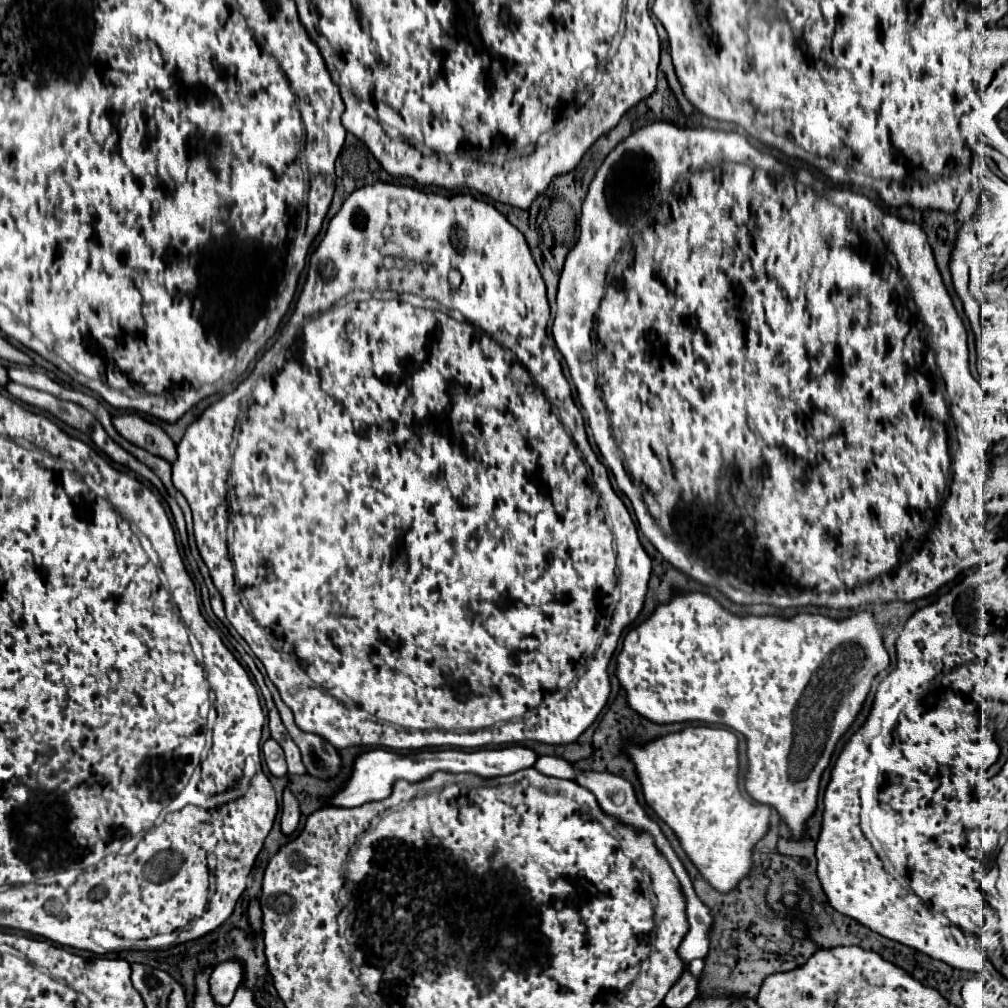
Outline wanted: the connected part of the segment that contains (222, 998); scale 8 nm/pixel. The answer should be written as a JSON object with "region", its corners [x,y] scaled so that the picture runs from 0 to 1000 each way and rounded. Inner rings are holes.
{"region":[[[234,951],[219,954],[208,967],[208,983],[214,995],[226,997],[241,972],[242,958]]]}

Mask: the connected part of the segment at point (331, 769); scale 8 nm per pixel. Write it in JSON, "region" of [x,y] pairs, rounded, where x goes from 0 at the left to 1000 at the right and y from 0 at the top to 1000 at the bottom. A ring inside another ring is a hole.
{"region":[[[272,689],[272,695],[274,695],[276,703],[280,705],[278,711],[280,711],[282,721],[286,723],[288,731],[300,745],[300,755],[304,759],[304,765],[315,773],[333,771],[337,767],[337,759],[339,759],[337,747],[323,733],[298,725],[290,713],[290,705],[286,705],[286,701],[282,701],[282,697],[278,695],[278,689]]]}

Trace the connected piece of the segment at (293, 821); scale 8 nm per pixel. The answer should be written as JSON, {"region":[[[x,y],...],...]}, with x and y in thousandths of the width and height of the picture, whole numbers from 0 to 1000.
{"region":[[[283,783],[280,793],[280,824],[282,828],[290,828],[298,814],[298,797],[292,788]]]}

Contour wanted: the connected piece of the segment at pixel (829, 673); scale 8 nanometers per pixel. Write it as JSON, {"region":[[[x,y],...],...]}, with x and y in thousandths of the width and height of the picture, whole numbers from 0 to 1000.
{"region":[[[681,588],[651,602],[639,618],[621,630],[611,670],[623,688],[623,699],[649,717],[716,717],[740,729],[740,785],[752,797],[768,801],[782,816],[788,832],[794,832],[800,813],[810,803],[813,769],[823,757],[829,735],[851,709],[863,686],[865,672],[879,664],[881,658],[875,628],[861,606],[835,616],[800,608],[786,614],[732,612],[700,588]]]}

